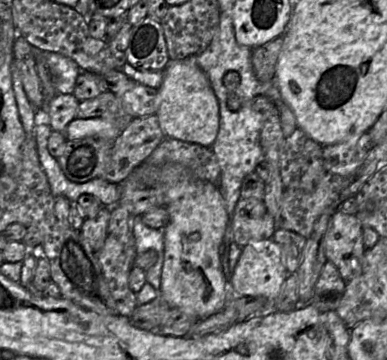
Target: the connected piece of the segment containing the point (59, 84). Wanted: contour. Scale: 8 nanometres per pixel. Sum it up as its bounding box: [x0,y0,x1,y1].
[37,50,81,94]

